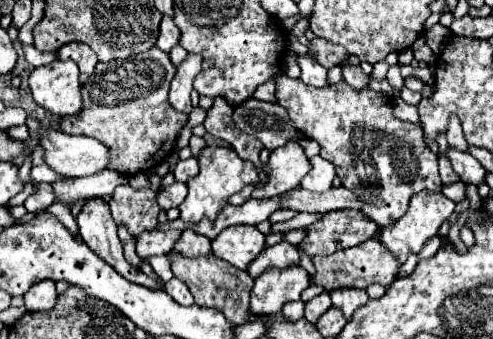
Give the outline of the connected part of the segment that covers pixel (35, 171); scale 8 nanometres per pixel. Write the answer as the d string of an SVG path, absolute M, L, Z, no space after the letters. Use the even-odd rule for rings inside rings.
M37 165L31 169L31 179L35 183L39 181L47 181L47 183L55 183L55 181L65 181L65 175L59 175L55 171L51 171L49 165Z

